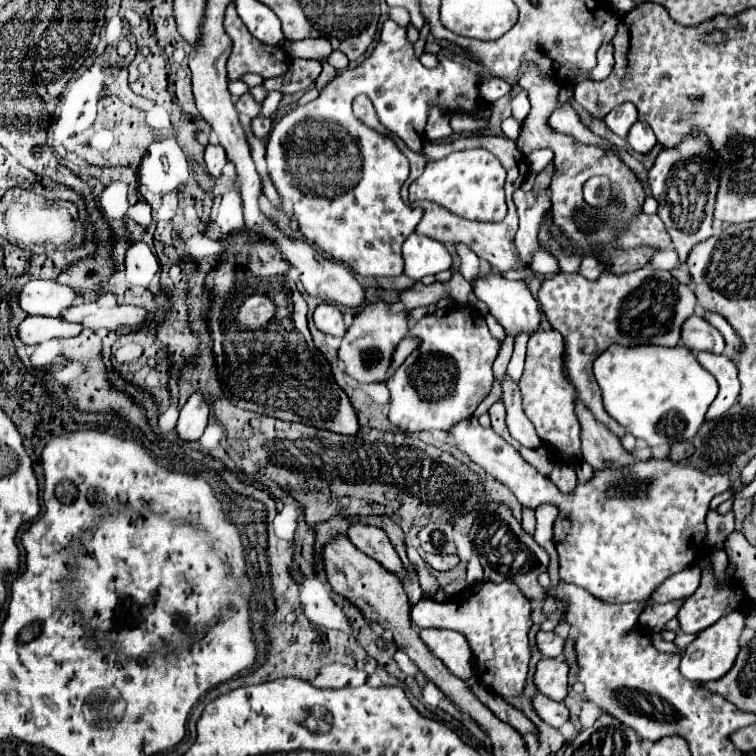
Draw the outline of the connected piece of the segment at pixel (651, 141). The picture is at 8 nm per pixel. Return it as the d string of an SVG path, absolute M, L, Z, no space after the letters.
M637 121L629 135L627 135L627 143L631 145L633 151L641 153L641 155L647 155L653 147L655 147L655 135L653 135L653 129L647 125L647 123L641 123Z

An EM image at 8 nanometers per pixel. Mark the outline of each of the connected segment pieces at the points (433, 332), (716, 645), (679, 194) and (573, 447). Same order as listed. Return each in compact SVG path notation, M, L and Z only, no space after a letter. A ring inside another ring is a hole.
M473 307L457 309L437 309L435 313L417 321L407 337L421 339L421 345L405 359L405 363L387 379L391 391L389 399L389 421L403 431L421 431L421 429L449 429L453 423L473 415L477 405L489 395L493 385L493 361L499 353L499 339L495 339L481 313L473 313ZM429 357L441 363L429 363Z
M733 611L725 617L721 617L713 627L707 627L697 635L697 639L685 647L685 655L681 659L681 675L689 681L717 681L729 673L733 667L737 653L739 653L739 635L745 629L745 615L739 611Z
M705 137L685 139L673 151L661 151L655 159L653 169L649 171L649 187L653 197L659 203L657 215L667 227L667 233L673 239L673 247L679 255L679 261L685 263L689 251L713 235L713 205L717 193L717 169L713 169L713 155L709 153Z
M555 329L534 333L527 344L519 389L523 395L523 411L535 425L539 439L549 447L551 457L571 463L575 455L581 457L581 423L575 413L577 391L563 375L563 346L563 336Z

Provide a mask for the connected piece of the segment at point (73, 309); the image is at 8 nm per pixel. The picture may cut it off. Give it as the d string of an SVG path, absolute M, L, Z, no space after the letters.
M75 303L71 305L63 315L63 321L71 323L81 323L85 329L117 329L119 325L129 325L129 327L139 327L149 319L149 313L141 307L131 307L131 305L113 305L113 307L101 307L99 303Z

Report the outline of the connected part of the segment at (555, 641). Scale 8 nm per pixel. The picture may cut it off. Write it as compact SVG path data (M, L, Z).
M539 631L535 637L535 645L543 657L559 657L563 651L563 639L557 637L553 631L551 633Z

